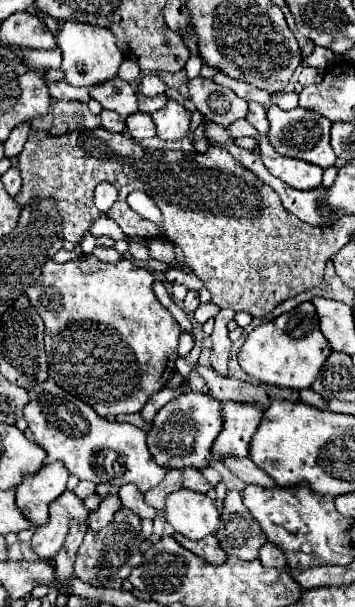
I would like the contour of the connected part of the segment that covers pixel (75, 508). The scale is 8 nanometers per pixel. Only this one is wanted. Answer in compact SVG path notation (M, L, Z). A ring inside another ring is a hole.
M65 491L59 499L55 499L51 503L49 513L51 513L49 523L43 527L37 527L37 531L31 539L31 549L41 559L53 559L59 553L59 549L63 547L69 523L87 521L87 515L89 515L83 501L77 499L77 495L73 495L71 491Z

